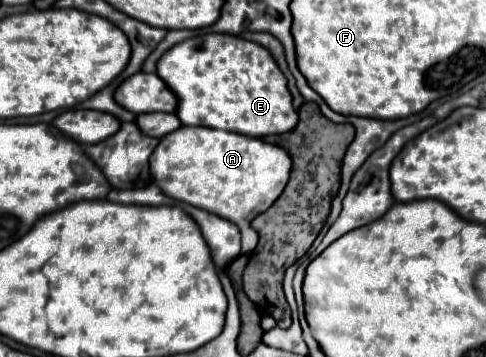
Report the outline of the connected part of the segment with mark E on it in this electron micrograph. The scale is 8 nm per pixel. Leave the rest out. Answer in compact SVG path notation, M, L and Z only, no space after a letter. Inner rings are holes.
M203 34L173 46L157 64L157 74L179 98L177 118L183 126L207 126L261 138L297 126L293 96L275 58L261 44L231 34Z

